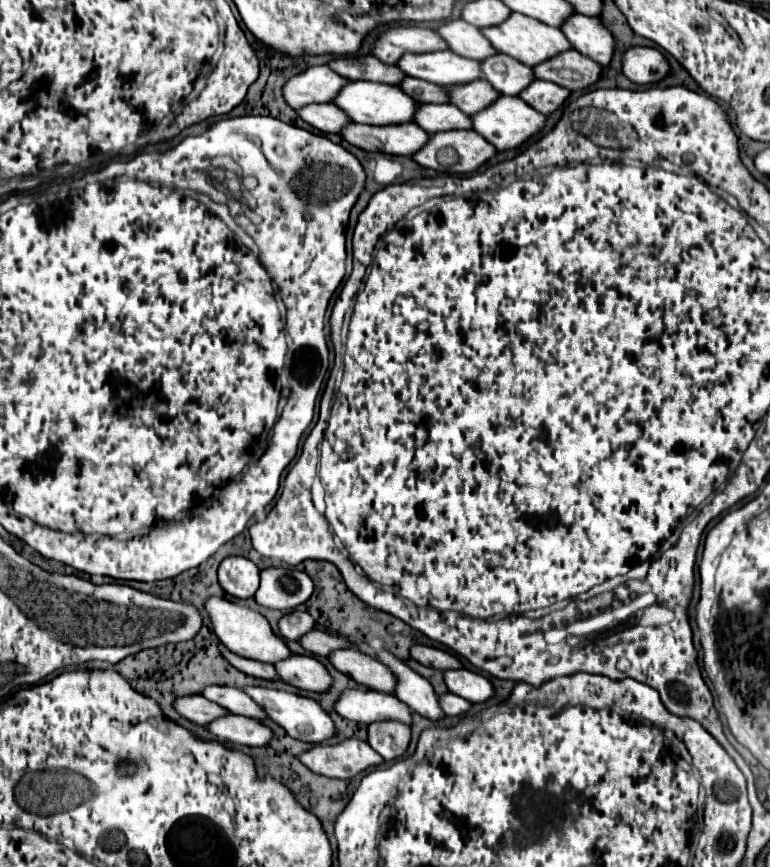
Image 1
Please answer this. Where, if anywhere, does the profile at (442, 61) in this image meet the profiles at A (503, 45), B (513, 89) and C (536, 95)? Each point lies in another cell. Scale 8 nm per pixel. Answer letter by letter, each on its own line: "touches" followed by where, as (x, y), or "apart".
A: apart
B: touches (479, 69)
C: apart

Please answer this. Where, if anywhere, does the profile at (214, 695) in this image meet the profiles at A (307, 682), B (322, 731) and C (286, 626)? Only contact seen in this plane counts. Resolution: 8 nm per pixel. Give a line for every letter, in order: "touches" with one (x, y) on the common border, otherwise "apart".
A: apart
B: touches (255, 702)
C: apart

